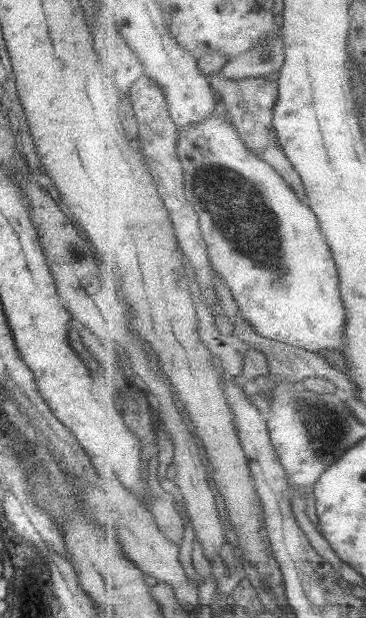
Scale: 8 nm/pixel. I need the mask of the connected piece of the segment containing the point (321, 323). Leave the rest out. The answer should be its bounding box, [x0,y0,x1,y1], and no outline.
[178,114,349,353]

